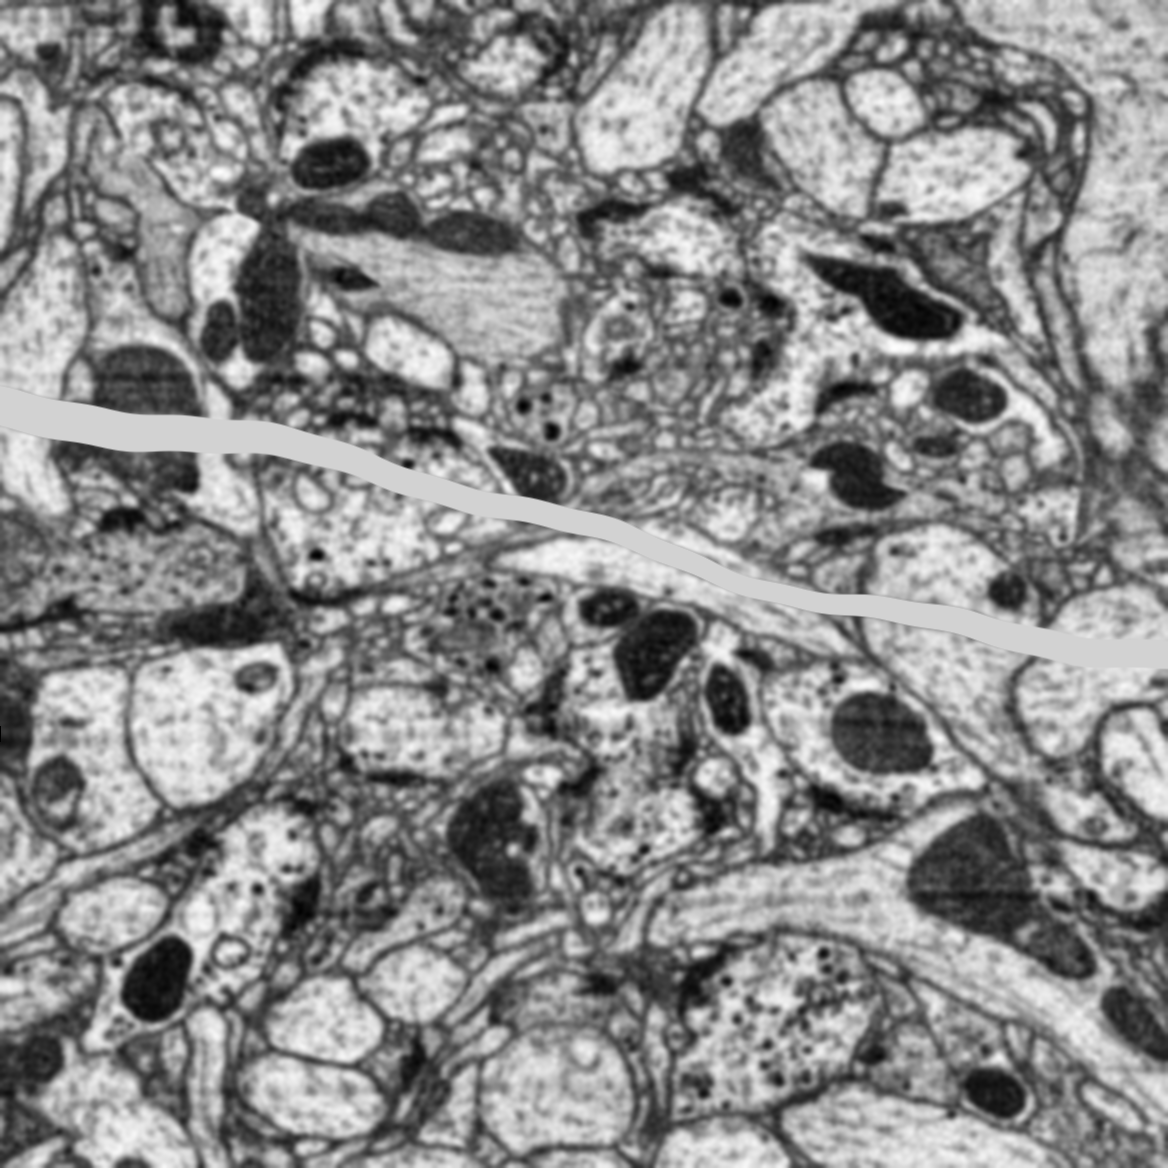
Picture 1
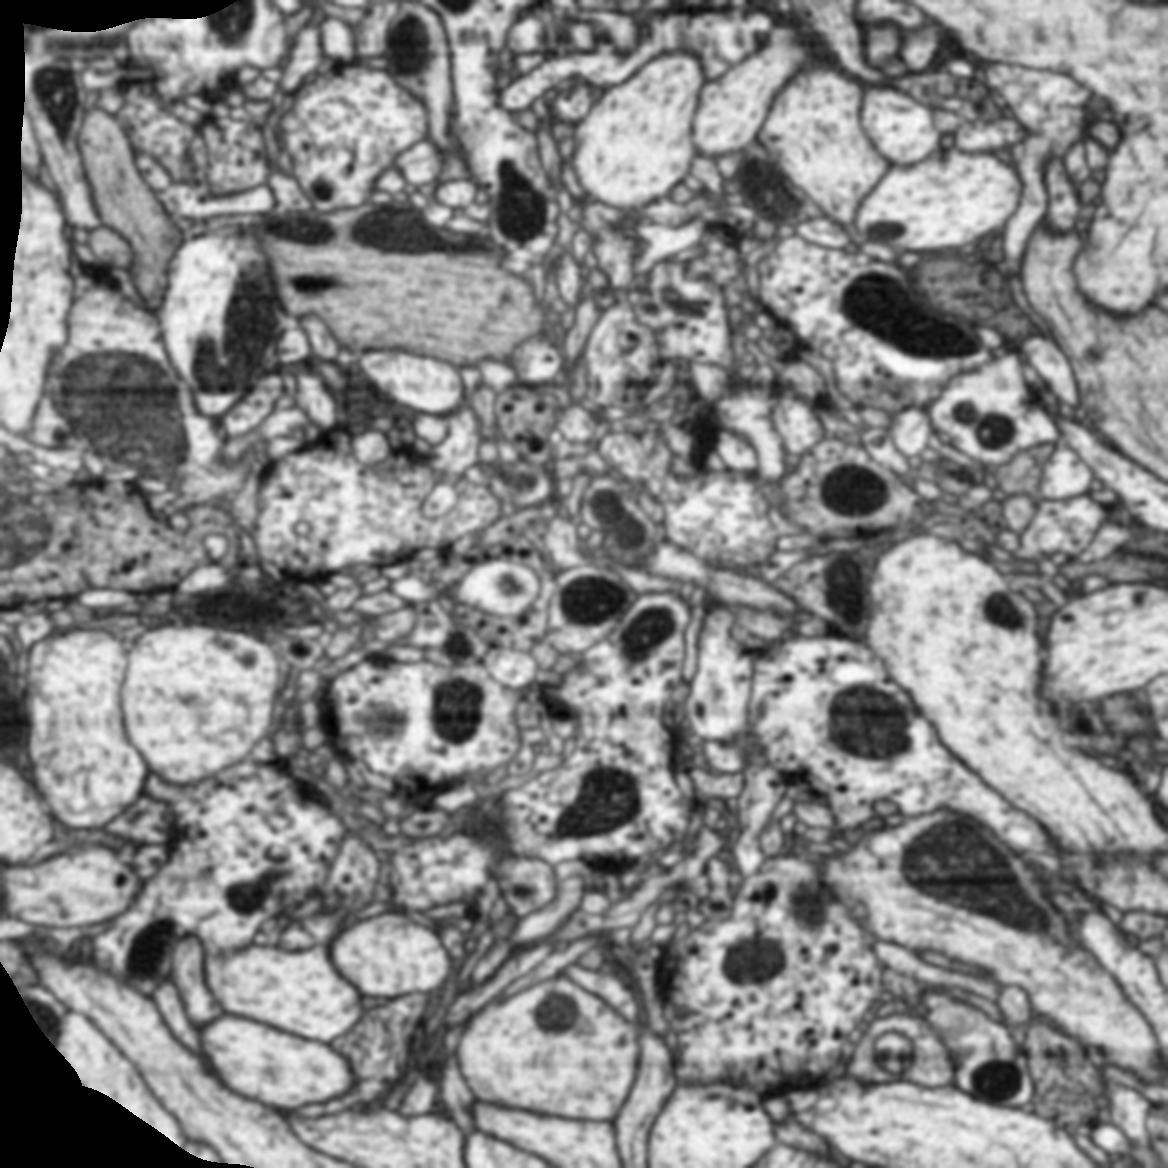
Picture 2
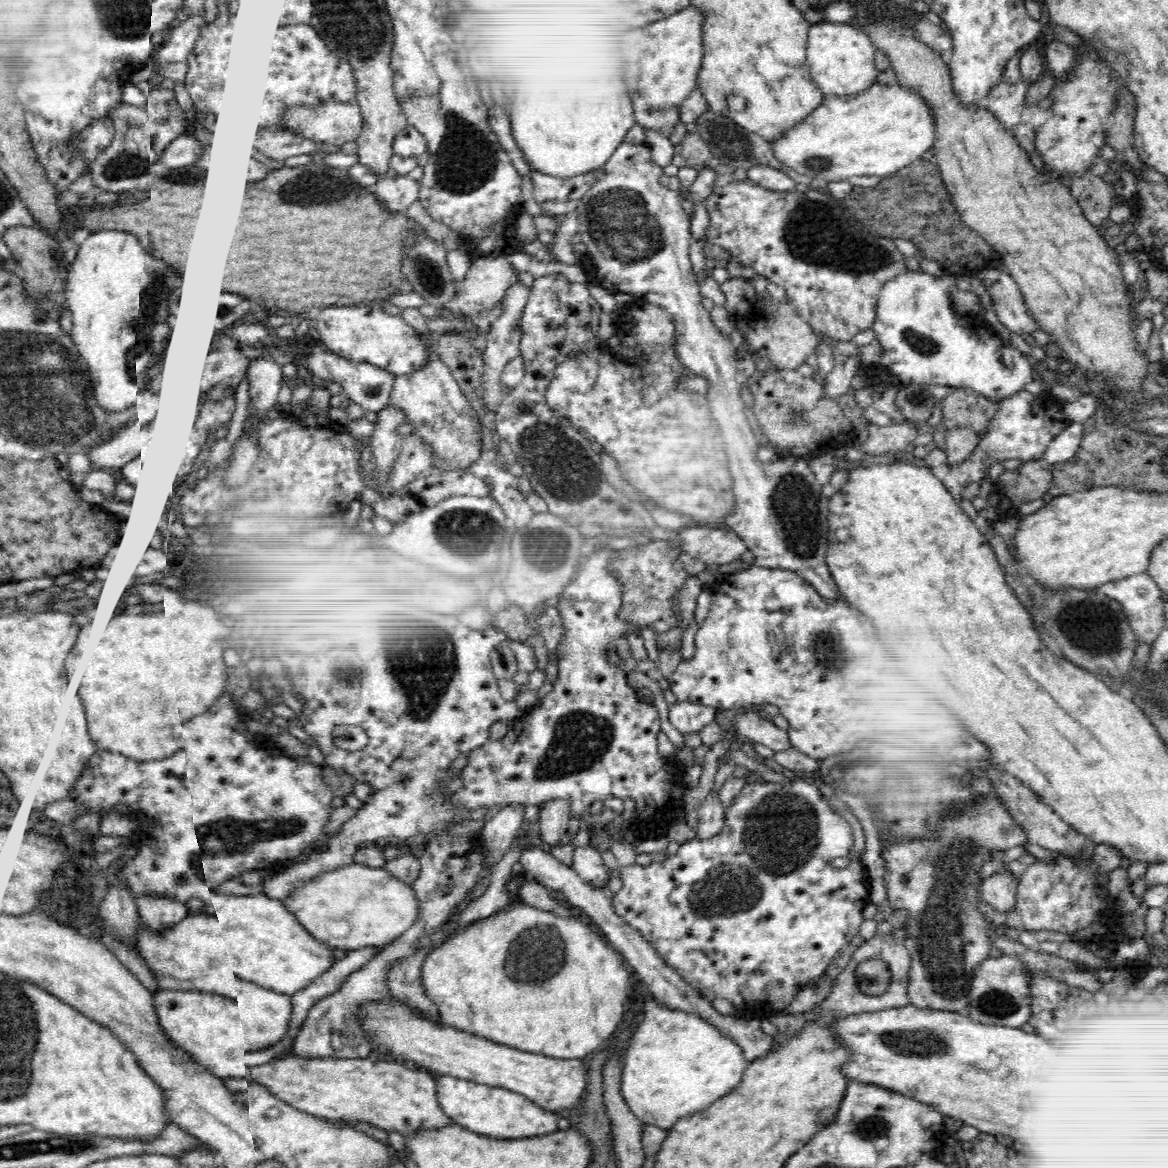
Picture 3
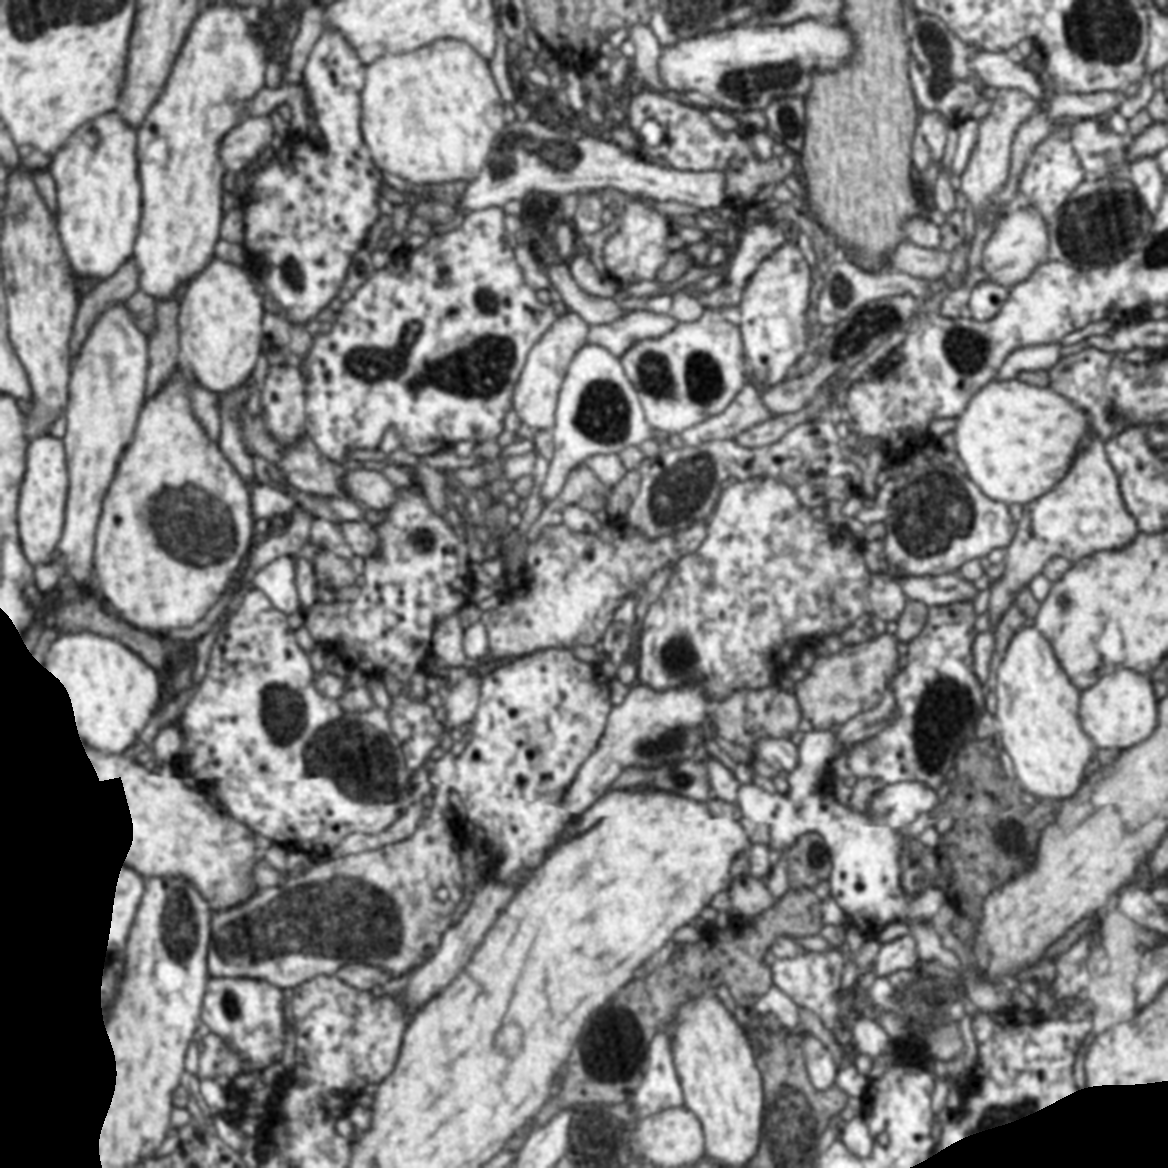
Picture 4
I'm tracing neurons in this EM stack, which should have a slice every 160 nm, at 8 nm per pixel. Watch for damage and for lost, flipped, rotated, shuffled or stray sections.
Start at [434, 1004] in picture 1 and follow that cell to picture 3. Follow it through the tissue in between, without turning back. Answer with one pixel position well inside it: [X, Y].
[355, 907]

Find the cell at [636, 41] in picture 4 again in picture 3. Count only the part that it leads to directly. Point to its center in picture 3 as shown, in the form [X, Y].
[110, 456]

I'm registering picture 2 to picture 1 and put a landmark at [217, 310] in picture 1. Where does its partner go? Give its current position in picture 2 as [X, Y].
[202, 321]

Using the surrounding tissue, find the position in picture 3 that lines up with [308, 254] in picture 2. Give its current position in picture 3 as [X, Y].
[249, 212]

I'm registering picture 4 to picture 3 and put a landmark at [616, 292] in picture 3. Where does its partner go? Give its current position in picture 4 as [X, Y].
[861, 521]

